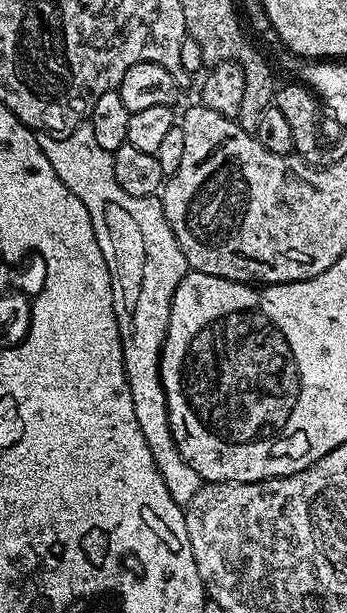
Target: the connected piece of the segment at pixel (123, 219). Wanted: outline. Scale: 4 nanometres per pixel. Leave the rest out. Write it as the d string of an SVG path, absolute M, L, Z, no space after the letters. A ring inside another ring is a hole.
M89 124L78 126L70 133L61 136L55 136L49 132L39 133L38 143L44 156L48 156L48 164L56 168L56 176L60 176L60 180L64 180L64 184L76 195L80 204L88 208L88 216L92 220L96 240L100 244L100 252L104 252L104 260L108 264L108 272L112 280L112 300L120 328L124 372L128 380L128 388L132 392L132 409L136 412L136 422L140 424L140 430L144 432L144 438L148 440L148 448L152 451L152 460L160 476L164 476L164 486L168 488L168 492L172 492L172 500L176 500L179 506L185 508L189 506L192 496L200 492L204 483L200 472L195 472L192 464L188 464L184 456L180 456L180 448L176 448L176 440L172 436L172 428L168 420L168 400L160 376L162 345L166 339L172 296L180 280L184 280L184 276L188 273L184 252L168 224L161 201L154 196L148 198L128 196L128 192L124 192L124 188L116 184L114 155L111 151L100 148Z

